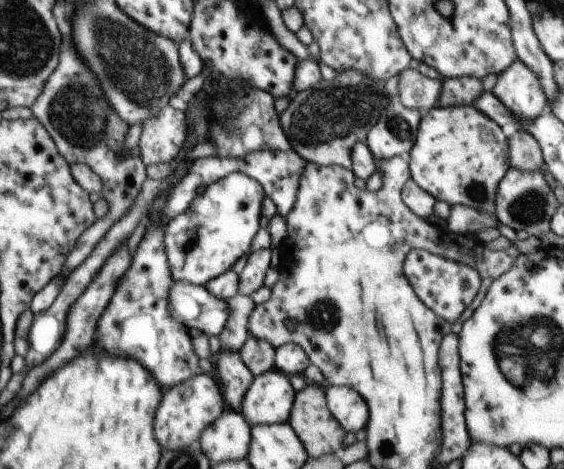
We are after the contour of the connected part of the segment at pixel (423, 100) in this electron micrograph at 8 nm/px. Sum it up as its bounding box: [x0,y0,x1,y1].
[398,68,442,109]

